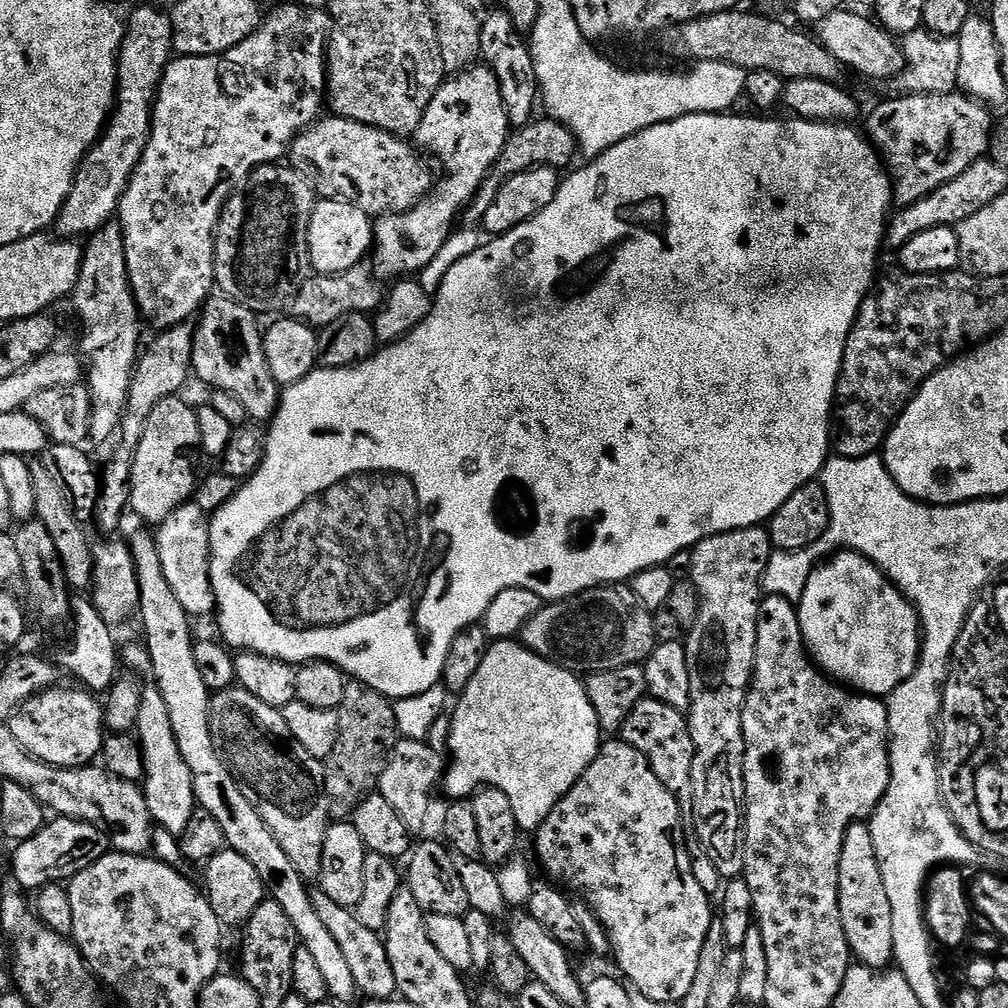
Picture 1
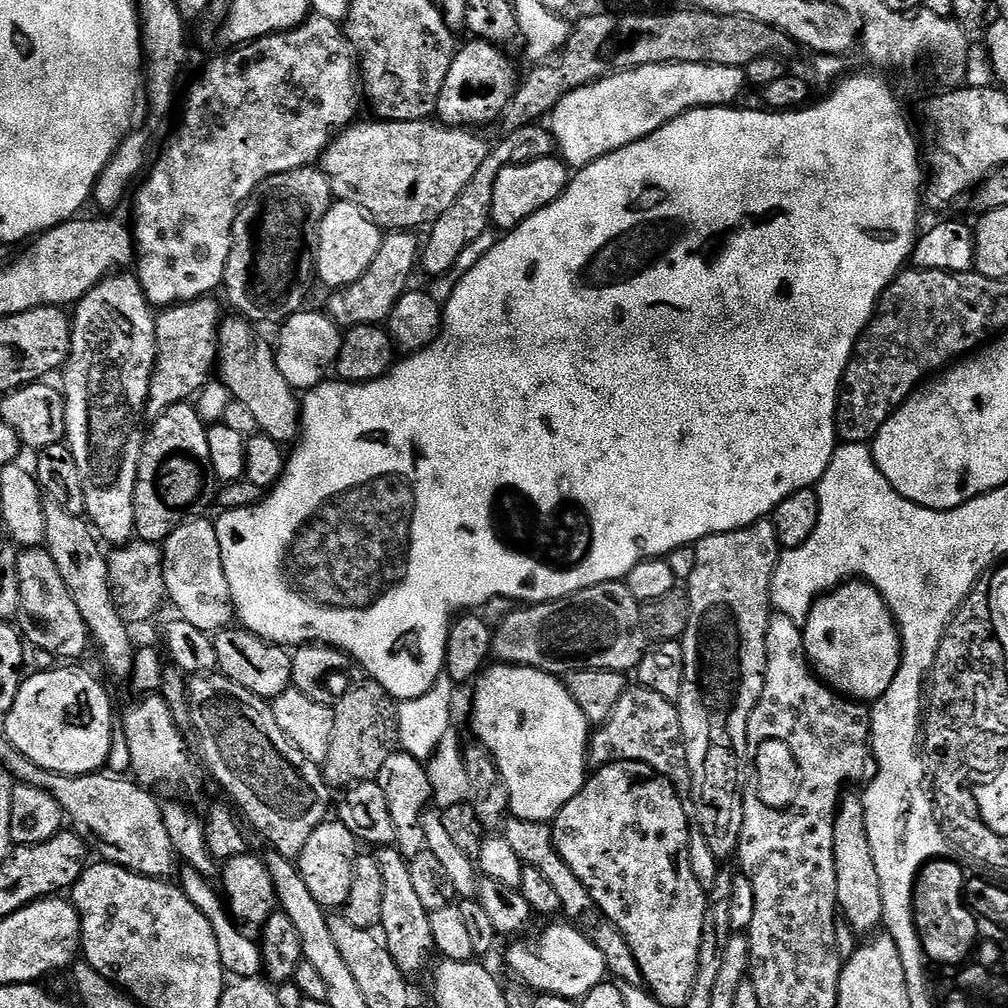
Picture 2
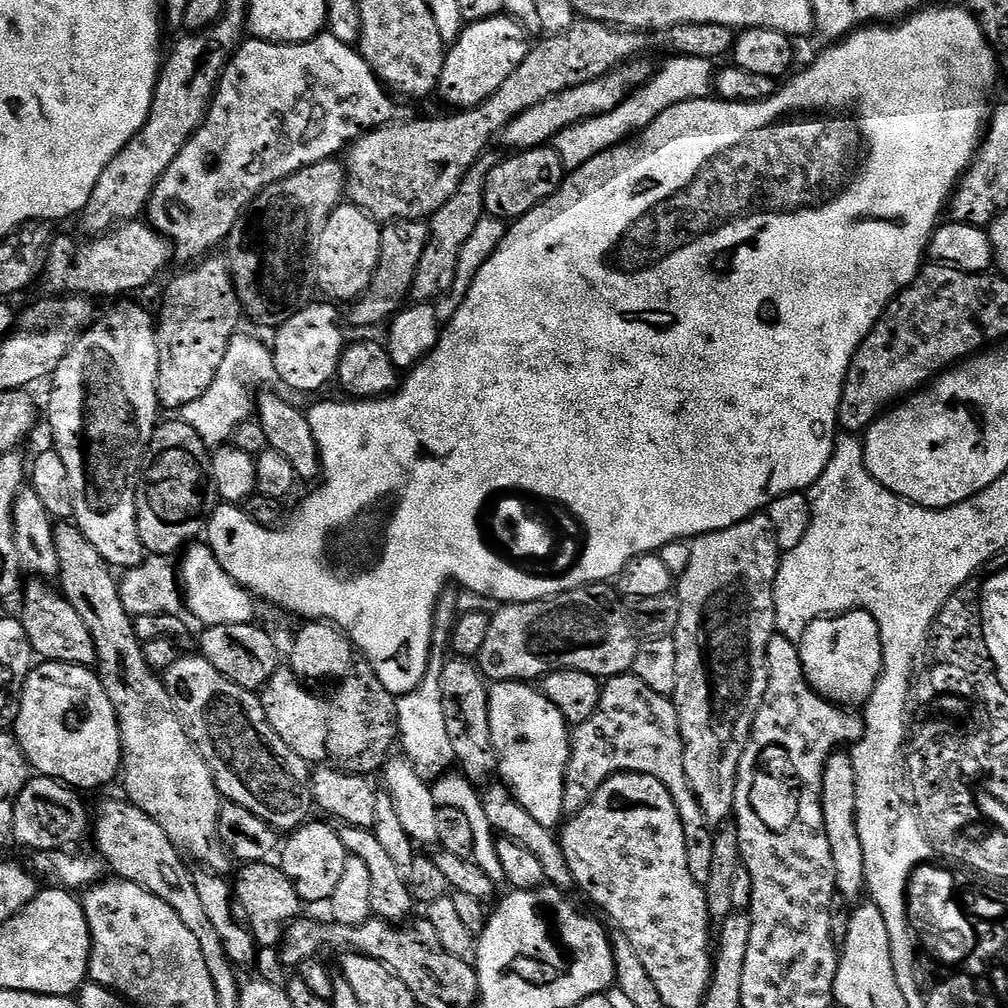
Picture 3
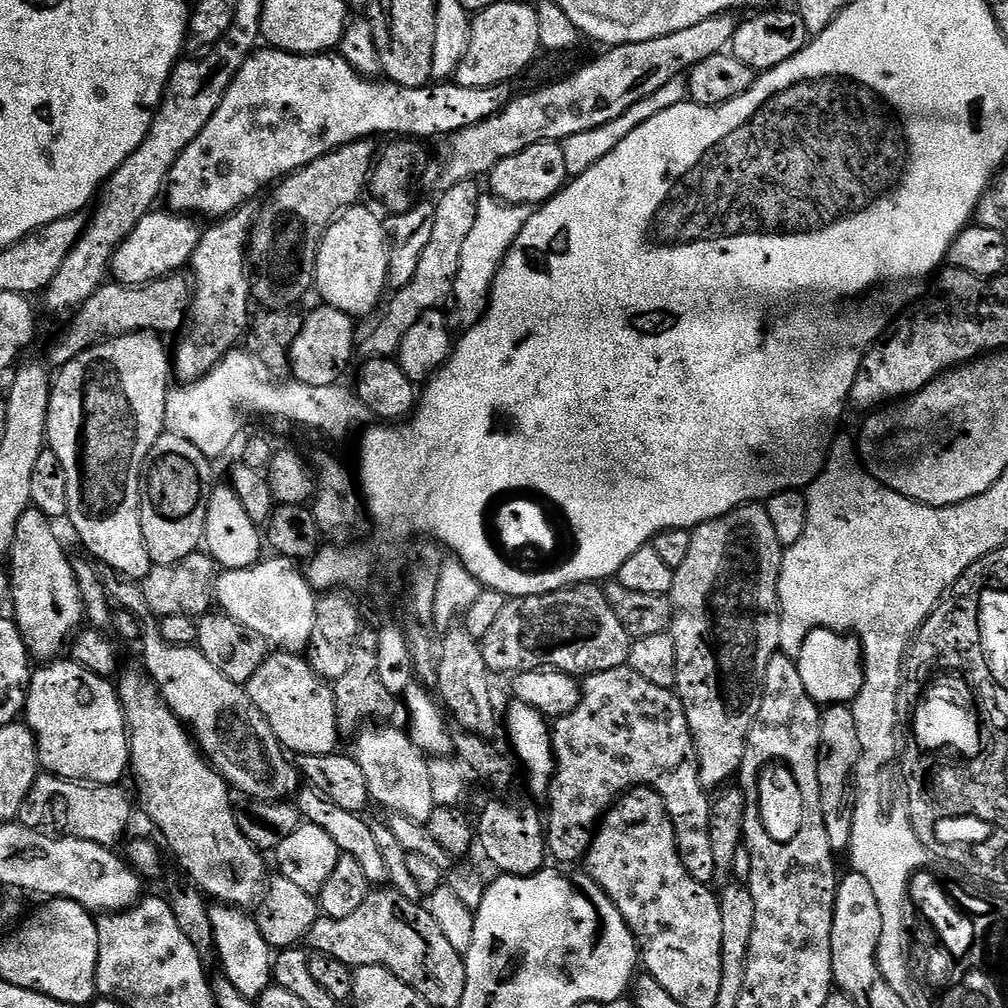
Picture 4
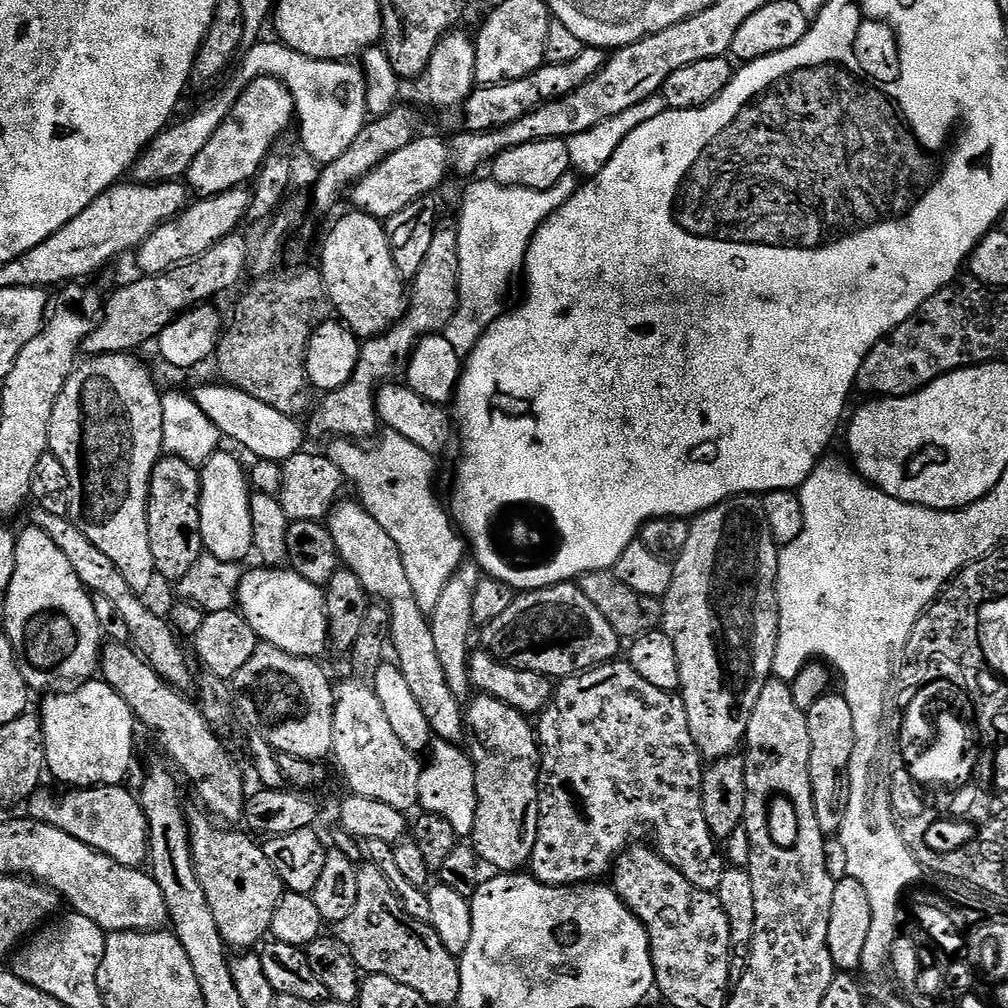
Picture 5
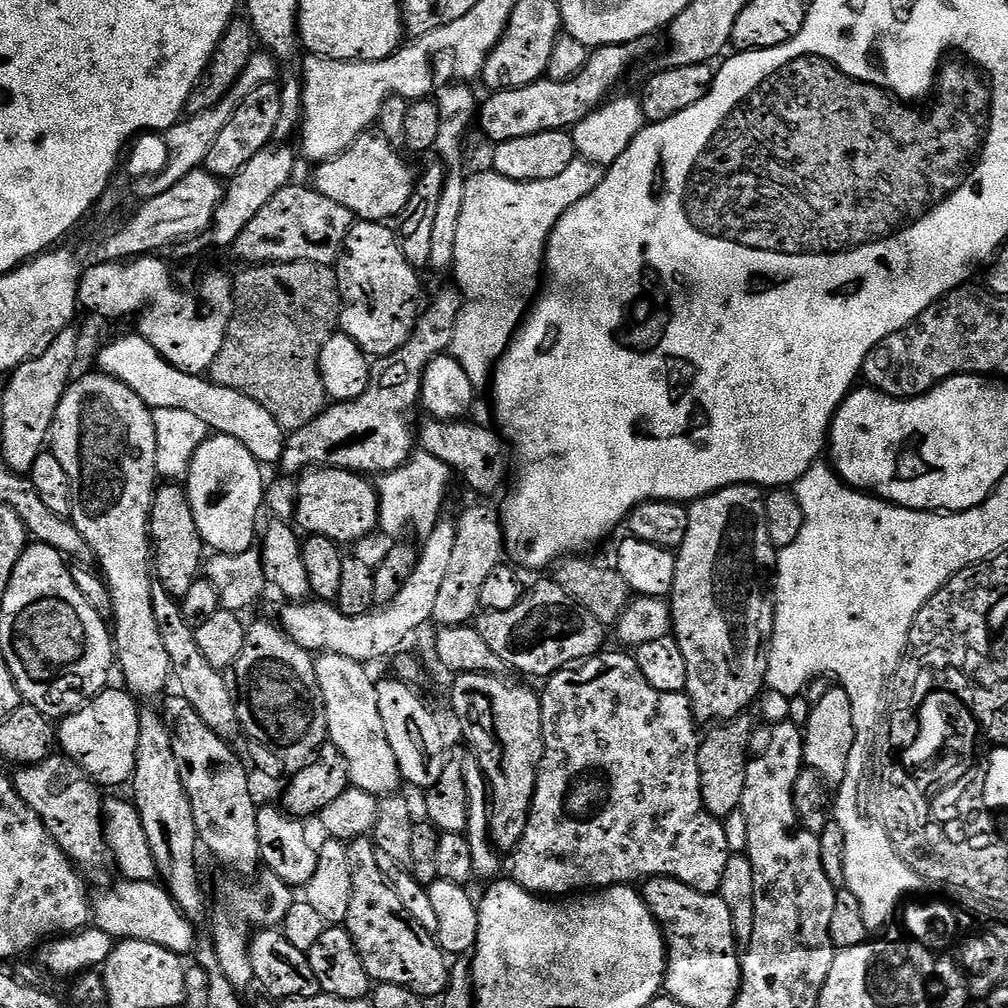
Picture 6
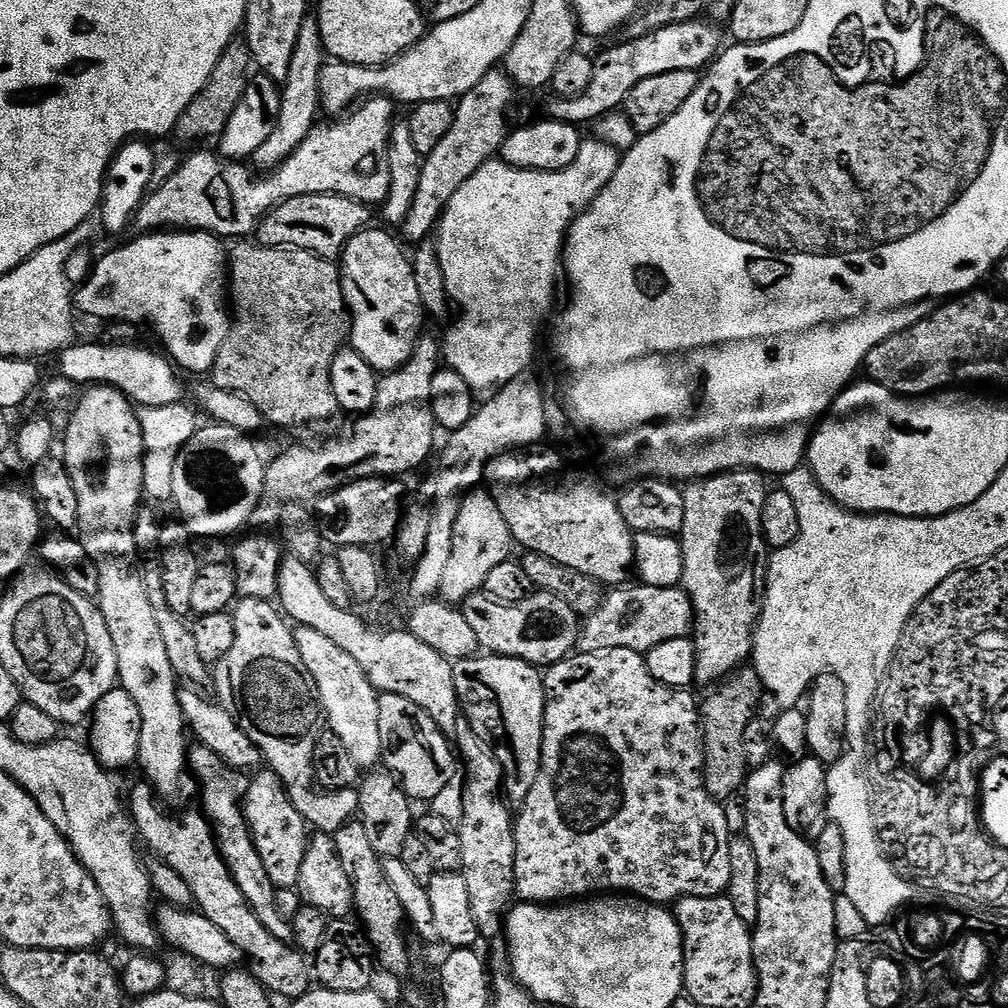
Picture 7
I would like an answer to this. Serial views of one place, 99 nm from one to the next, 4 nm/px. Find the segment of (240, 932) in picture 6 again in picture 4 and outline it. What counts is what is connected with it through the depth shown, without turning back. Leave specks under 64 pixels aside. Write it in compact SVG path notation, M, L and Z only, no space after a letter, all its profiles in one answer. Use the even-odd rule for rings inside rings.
M136 668L119 673L118 695L120 705L124 708L124 722L128 725L130 776L136 779L140 804L144 807L145 814L156 823L156 828L160 831L161 838L168 843L169 850L176 855L181 870L193 880L189 881L209 901L229 904L232 908L255 909L266 887L261 849L255 848L242 834L242 830L238 830L236 808L232 804L233 793L228 784L202 755L189 729L169 710L160 693L160 687L147 672Z

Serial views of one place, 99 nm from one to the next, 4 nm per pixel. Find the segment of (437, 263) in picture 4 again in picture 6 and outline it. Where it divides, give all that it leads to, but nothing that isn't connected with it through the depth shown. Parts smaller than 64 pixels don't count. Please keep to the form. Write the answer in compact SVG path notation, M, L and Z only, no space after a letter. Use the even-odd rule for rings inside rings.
M455 287L438 289L432 304L425 308L423 305L410 339L394 354L381 356L371 365L372 376L357 400L329 403L318 418L287 433L279 467L288 474L299 474L313 466L383 474L407 463L414 452L414 428L408 425L407 412L417 407L426 366L452 347L461 303L462 297Z

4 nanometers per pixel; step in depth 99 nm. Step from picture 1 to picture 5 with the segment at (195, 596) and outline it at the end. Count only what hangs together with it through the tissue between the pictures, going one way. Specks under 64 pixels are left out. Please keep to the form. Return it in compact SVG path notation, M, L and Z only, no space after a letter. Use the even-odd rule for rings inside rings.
M256 566L253 572L241 575L236 599L240 615L250 622L263 643L278 646L286 654L309 658L320 658L324 651L329 651L328 615L321 585L306 582L306 578L284 566Z

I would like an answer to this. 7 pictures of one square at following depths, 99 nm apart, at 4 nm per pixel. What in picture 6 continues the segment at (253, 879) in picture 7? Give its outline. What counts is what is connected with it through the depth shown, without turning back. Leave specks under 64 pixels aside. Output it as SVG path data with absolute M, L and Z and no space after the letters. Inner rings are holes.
M170 696L163 701L162 715L172 732L174 758L178 758L178 770L190 798L190 810L194 810L199 843L203 847L205 844L226 867L233 868L240 875L237 877L255 877L258 872L256 864L261 863L258 804L252 801L252 784L244 769L245 761L236 757L229 741L214 734L214 730L198 718L198 710L194 710L184 696Z

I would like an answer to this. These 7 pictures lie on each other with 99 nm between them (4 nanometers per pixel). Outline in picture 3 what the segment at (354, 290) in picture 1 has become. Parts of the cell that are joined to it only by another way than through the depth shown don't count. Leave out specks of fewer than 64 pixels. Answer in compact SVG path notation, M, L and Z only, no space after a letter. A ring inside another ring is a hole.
M394 220L381 227L380 257L376 273L367 290L351 305L354 327L376 328L379 324L387 325L405 307L414 282L414 270L418 270L418 261L422 258L422 250L426 250L427 241L428 226L422 220Z

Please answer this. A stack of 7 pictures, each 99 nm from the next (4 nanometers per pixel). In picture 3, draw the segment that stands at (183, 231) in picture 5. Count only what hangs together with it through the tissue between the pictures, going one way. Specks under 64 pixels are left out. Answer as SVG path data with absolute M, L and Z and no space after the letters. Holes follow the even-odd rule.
M147 222L125 224L111 234L87 242L89 244L75 244L70 237L60 235L53 239L42 271L43 282L48 283L52 291L49 293L124 298L127 292L140 292L150 287L163 274L168 256L170 260L168 241Z

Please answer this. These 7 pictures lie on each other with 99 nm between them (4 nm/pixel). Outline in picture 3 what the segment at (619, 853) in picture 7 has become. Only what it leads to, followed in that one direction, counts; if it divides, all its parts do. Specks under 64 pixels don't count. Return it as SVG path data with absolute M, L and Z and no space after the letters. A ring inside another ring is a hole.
M625 674L603 681L600 689L598 711L590 714L586 722L571 729L572 749L564 779L564 811L575 814L592 799L602 782L619 772L650 774L670 790L674 806L682 818L682 830L686 834L686 850L690 862L690 874L699 884L710 882L710 865L714 859L714 835L708 820L702 814L702 806L686 778L684 765L684 739L676 705L669 697L650 690L646 682Z

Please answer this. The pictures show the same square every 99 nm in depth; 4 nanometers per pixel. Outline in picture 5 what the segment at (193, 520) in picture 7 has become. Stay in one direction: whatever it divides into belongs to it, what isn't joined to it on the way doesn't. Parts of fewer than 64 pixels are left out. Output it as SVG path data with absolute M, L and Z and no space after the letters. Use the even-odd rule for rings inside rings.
M224 450L217 451L215 457L203 465L200 473L200 529L207 555L240 562L247 552L253 551L248 509L250 488L245 481L244 484L239 474L232 472L232 460Z

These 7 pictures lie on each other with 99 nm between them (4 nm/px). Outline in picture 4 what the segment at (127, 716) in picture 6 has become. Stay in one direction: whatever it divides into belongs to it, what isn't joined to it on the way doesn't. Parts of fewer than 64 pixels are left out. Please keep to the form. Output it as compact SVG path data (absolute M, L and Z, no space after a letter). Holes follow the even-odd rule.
M64 659L37 667L28 684L28 701L24 703L23 715L36 736L40 767L61 780L83 782L88 786L119 785L120 779L129 771L130 757L128 725L124 722L124 708L120 705L117 689L111 679L94 674L71 659Z

